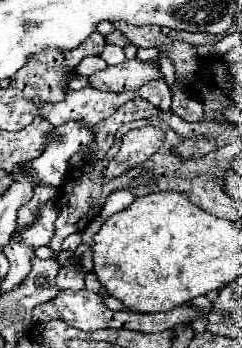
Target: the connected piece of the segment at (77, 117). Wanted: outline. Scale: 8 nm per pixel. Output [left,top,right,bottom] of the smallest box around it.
[38,87,134,127]

